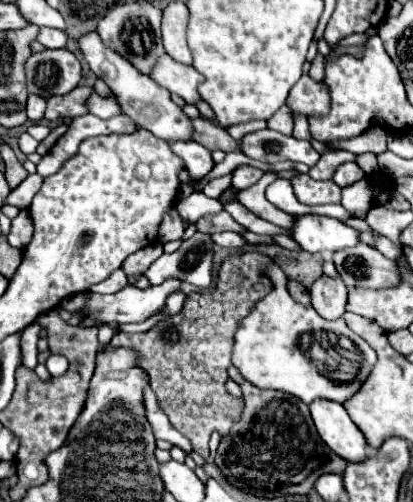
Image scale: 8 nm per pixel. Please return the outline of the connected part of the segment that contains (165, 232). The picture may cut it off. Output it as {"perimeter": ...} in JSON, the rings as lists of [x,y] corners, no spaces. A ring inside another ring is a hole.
{"perimeter":[[[171,207],[169,211],[165,211],[165,219],[161,219],[161,235],[159,241],[167,243],[173,239],[181,239],[185,227],[183,227],[183,219],[177,215],[177,209]]]}

